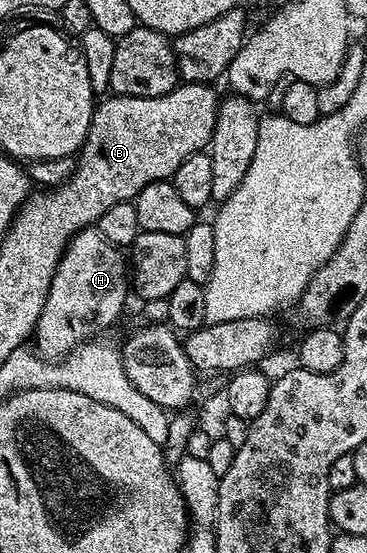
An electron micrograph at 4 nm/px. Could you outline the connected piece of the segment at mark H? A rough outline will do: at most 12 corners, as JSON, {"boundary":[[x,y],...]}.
{"boundary":[[96,227],[65,248],[37,320],[60,359],[131,297],[122,250]]}

